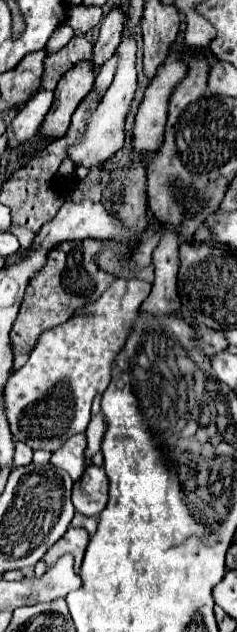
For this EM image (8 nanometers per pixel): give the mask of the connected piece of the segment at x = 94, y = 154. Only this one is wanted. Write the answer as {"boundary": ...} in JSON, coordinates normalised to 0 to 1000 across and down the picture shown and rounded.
{"boundary":[[[565,59],[532,62],[506,68],[498,74],[506,84],[506,100],[481,119],[473,134],[456,138],[430,163],[414,166],[405,179],[380,185],[371,201],[363,201],[363,214],[338,226],[321,226],[312,233],[287,236],[287,248],[321,258],[321,261],[354,261],[354,264],[388,264],[388,261],[422,261],[439,255],[456,255],[473,245],[489,245],[515,233],[523,233],[523,188],[540,182],[549,163],[565,157],[565,144],[574,144],[574,106],[565,106],[565,93],[574,93],[574,65]]]}

